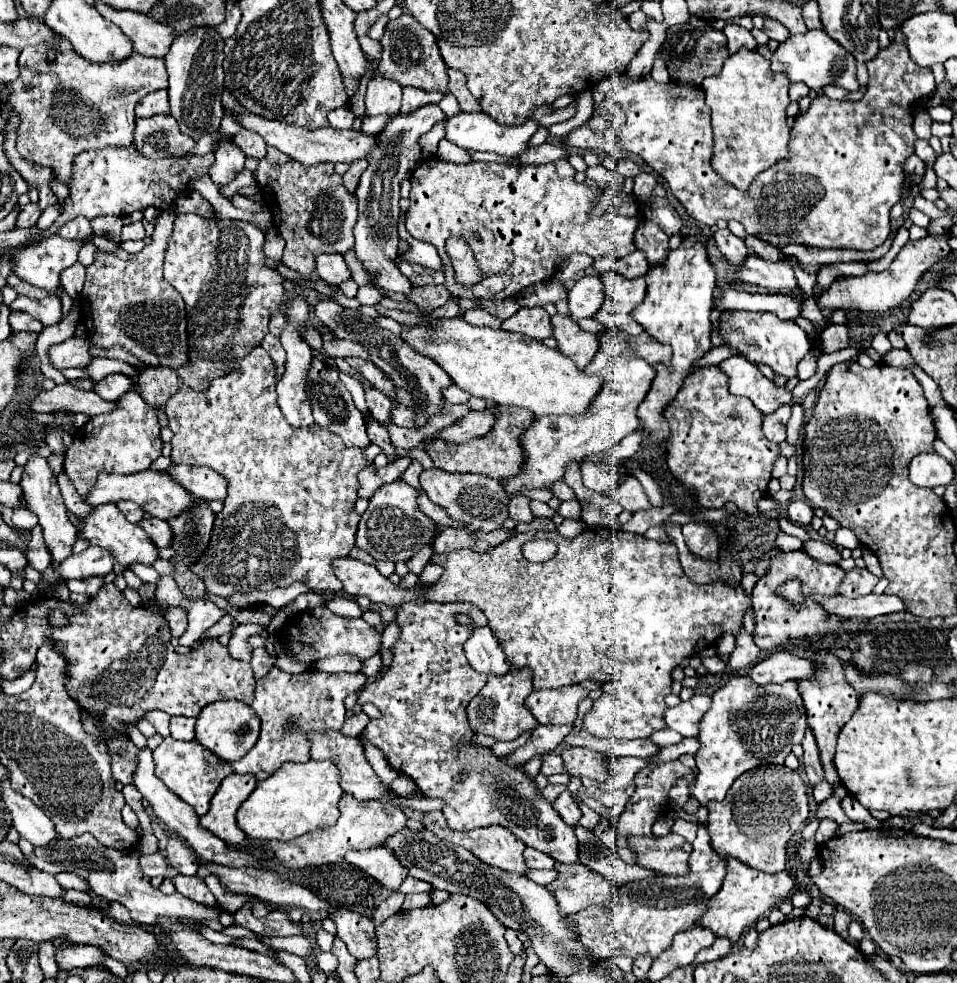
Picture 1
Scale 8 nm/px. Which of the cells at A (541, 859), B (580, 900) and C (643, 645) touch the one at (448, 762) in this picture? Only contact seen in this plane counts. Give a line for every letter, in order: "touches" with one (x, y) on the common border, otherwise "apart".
A: touches (542, 852)
B: touches (566, 863)
C: touches (464, 601)

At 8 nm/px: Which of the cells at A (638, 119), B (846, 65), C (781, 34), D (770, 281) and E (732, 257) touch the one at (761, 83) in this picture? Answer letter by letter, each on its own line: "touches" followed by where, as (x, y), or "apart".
A: touches (712, 150)
B: touches (779, 72)
C: apart
D: apart
E: apart

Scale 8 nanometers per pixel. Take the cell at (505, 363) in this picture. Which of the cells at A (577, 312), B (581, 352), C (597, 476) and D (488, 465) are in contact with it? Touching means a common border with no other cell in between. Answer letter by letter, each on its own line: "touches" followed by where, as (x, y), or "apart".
A: apart
B: touches (569, 358)
C: apart
D: touches (518, 407)

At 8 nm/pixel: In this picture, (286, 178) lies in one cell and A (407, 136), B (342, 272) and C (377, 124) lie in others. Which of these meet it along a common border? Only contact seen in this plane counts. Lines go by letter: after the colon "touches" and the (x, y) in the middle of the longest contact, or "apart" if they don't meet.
A: touches (356, 218)
B: touches (322, 254)
C: apart

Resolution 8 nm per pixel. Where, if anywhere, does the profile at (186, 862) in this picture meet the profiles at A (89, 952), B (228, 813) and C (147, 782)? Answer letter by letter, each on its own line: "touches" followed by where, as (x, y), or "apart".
A: apart
B: apart
C: touches (186, 844)

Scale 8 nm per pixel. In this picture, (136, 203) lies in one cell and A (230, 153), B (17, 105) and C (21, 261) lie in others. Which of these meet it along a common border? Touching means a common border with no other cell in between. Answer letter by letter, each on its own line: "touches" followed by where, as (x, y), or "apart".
A: touches (212, 164)
B: touches (92, 149)
C: touches (46, 238)

